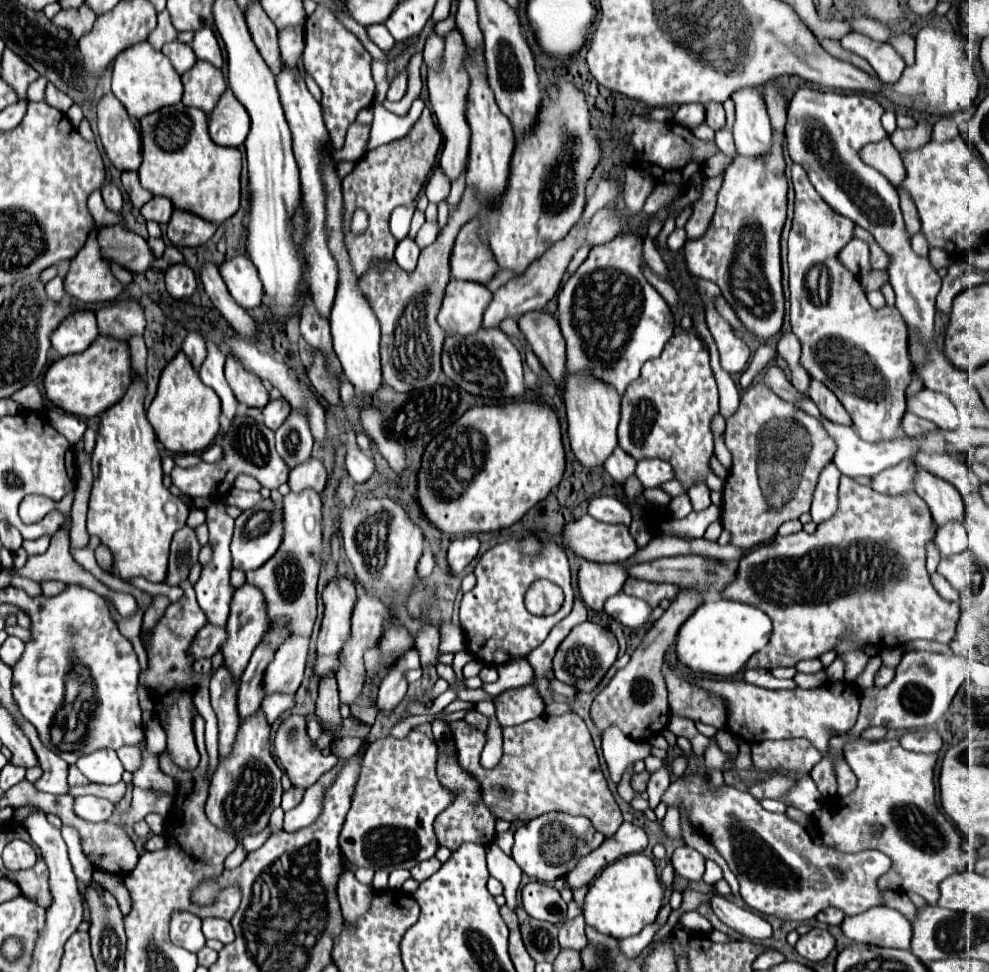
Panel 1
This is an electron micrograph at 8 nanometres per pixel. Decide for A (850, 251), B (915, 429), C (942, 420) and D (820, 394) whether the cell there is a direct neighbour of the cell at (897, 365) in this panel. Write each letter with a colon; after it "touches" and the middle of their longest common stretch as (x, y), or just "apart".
A: touches (843, 265)
B: touches (902, 425)
C: touches (906, 403)
D: touches (837, 399)

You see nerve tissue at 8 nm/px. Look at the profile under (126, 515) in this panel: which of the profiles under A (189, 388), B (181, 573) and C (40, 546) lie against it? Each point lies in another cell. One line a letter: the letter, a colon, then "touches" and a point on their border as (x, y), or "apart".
A: touches (153, 429)
B: touches (170, 550)
C: apart

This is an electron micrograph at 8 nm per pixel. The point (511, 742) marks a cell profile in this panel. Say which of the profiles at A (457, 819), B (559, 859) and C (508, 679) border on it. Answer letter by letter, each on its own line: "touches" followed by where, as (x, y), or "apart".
A: touches (478, 787)
B: touches (570, 814)
C: apart

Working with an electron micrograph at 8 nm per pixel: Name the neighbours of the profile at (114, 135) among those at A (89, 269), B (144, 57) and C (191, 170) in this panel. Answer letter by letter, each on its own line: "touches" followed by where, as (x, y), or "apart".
A: apart
B: touches (123, 106)
C: touches (141, 145)

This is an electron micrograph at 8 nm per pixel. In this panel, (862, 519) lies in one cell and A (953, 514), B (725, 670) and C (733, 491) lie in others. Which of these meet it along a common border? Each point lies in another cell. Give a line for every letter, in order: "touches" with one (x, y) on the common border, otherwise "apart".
A: touches (927, 508)
B: touches (763, 612)
C: touches (761, 543)

